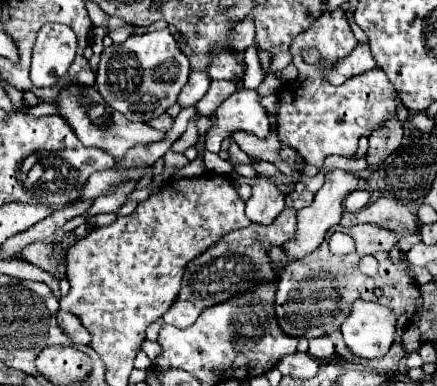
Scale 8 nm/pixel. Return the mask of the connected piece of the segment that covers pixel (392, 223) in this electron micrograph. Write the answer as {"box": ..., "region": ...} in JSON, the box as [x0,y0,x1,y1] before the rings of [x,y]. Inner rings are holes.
{"box":[341,199,417,239],"region":[[[377,199],[375,203],[369,203],[367,207],[363,207],[357,213],[349,213],[345,211],[341,217],[341,227],[353,227],[359,223],[377,223],[377,225],[385,225],[387,229],[393,229],[397,233],[397,239],[403,239],[407,235],[417,233],[417,221],[413,219],[413,215],[409,213],[409,209],[401,203],[397,203],[395,199]]]}

